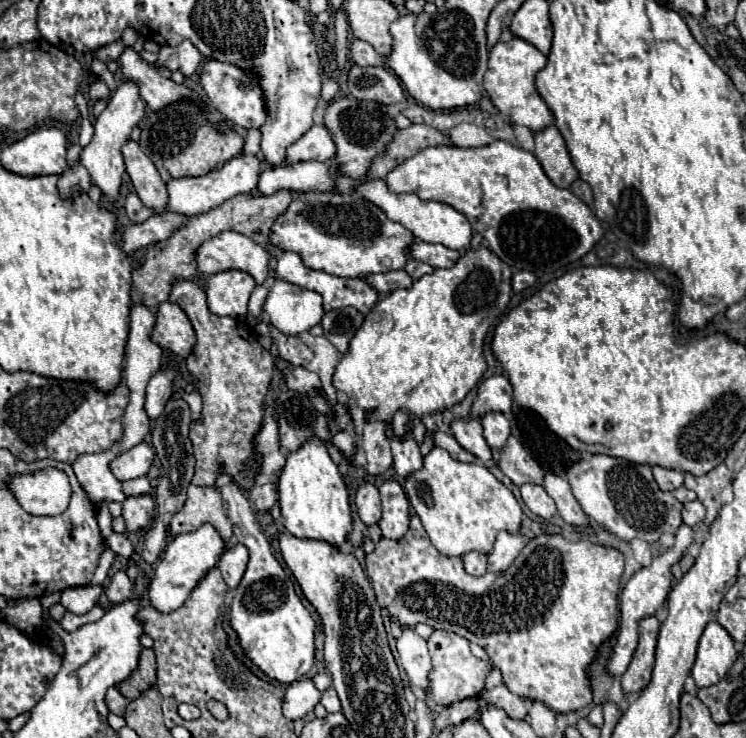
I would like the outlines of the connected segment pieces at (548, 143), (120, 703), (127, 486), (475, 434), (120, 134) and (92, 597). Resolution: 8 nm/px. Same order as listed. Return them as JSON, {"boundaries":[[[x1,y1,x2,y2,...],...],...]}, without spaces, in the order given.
{"boundaries":[[[555,125,535,133,535,157,539,159,543,171,557,187,571,187,571,183,579,177,575,165,571,163,569,151,565,147,565,139]],[[111,687,107,689,105,693,105,701,107,701,107,709,115,715,123,715,125,711,125,705,127,705,127,699,117,691,117,687]],[[137,477,131,481,123,481,123,493,125,495,149,495,151,485,149,485,147,477]],[[459,417,449,423,449,429,451,429,453,437,459,441,459,445,465,447,467,451,471,451,485,467,491,467,497,463,489,451,489,445,483,439,483,427,481,427,479,419]],[[125,81,111,95,105,111,97,117,97,121,95,121,95,135,93,135,91,143,81,153,81,163,89,171,93,183,99,185,103,195,109,197,109,199,115,199,119,195,121,177,125,173,125,161,123,161,123,155,121,155,121,147,125,145,127,137,131,135,131,129,139,123,143,113,145,113,145,103,143,103,141,95,139,95,137,83,135,81]],[[89,585,89,587,73,587,73,589,65,589,61,593,61,605,75,615,83,615,87,611,91,611,101,595,103,587,101,585]]]}

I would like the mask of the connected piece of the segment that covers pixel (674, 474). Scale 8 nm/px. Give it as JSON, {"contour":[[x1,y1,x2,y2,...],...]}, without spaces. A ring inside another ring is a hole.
{"contour":[[655,465,653,467,653,475,655,475,655,479,657,479,657,483,659,483,659,487,663,489,663,491,675,491,677,487,681,487,683,485,683,471,673,471,673,469,665,469,665,467,659,467,659,465]]}

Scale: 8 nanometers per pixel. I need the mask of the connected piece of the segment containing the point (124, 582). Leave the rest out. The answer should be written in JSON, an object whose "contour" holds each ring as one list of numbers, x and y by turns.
{"contour":[[117,571,111,577,105,593,107,593,111,603,123,603,123,601,127,601,131,597,131,589,133,589,133,583,129,581,127,573,125,571]]}

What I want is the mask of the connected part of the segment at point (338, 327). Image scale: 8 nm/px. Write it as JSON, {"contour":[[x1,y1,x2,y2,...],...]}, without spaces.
{"contour":[[343,307,343,309,331,309,323,315,323,335,341,351,347,353,349,349,349,341,351,337,357,333,357,329,363,325,363,313,359,313,357,309,351,307]]}

